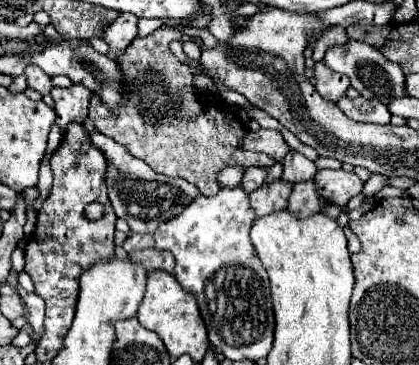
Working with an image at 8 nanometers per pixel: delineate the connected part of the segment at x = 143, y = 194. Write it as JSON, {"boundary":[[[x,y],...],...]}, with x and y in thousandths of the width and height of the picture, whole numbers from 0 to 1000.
{"boundary":[[[224,353],[215,359],[215,375],[220,375],[220,392],[239,414],[253,419],[253,436],[258,436],[253,507],[258,507],[258,540],[272,567],[272,584],[282,595],[301,600],[320,638],[368,638],[382,611],[406,605],[411,595],[430,589],[439,578],[439,567],[449,567],[477,534],[468,507],[458,507],[439,490],[411,490],[411,485],[391,485],[391,479],[372,474],[358,452],[315,430],[291,397],[282,397],[263,375],[253,375]]]}

